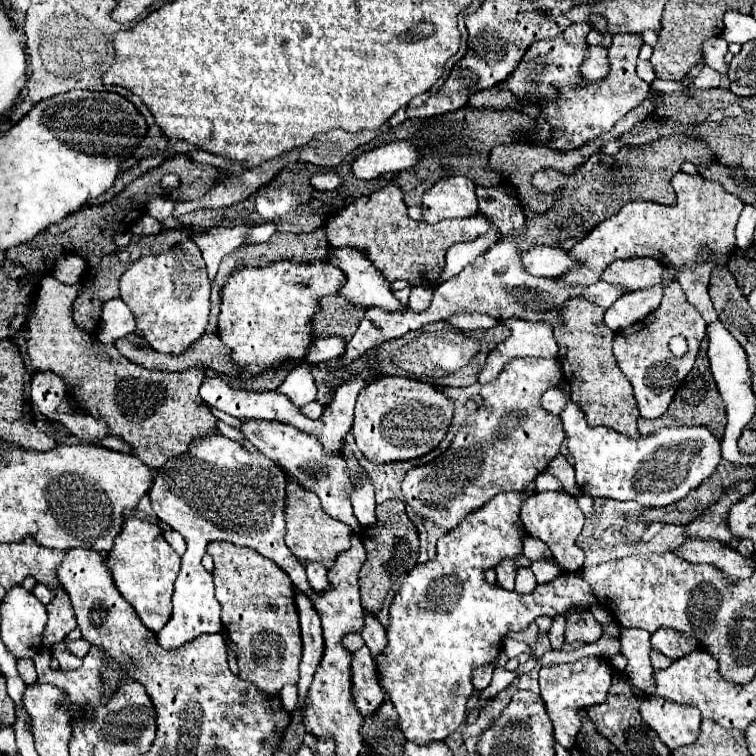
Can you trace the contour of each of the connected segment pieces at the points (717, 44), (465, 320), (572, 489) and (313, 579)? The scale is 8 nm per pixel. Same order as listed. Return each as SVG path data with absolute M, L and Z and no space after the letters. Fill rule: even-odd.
M716 36L716 38L710 38L708 42L704 42L706 64L712 66L714 70L718 70L720 74L726 74L726 62L724 62L726 52L728 52L728 42L724 40L724 36Z
M458 314L458 316L452 316L448 322L454 328L460 328L462 332L472 332L472 330L482 330L482 328L486 330L486 328L496 326L496 320L484 314Z
M556 456L550 466L548 466L548 472L552 472L560 482L562 482L562 490L572 494L572 496L578 496L580 494L580 488L576 486L574 482L574 466L568 462L566 456Z
M308 562L306 566L306 574L308 574L308 584L314 590L328 590L328 576L326 576L326 568L318 562Z

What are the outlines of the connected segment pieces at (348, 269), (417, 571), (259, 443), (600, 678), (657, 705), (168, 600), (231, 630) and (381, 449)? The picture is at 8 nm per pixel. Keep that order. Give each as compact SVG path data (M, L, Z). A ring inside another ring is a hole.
M332 248L328 260L346 276L346 282L338 290L340 298L354 306L380 306L394 314L394 310L390 310L390 282L364 258L364 254L360 254L360 250Z
M506 492L506 494L496 494L496 496L494 496L494 498L492 498L492 500L488 500L488 502L486 502L486 504L484 504L484 508L480 508L480 510L476 510L476 512L472 512L472 514L468 514L468 518L464 518L464 522L460 522L460 526L458 526L458 528L456 528L456 530L452 530L452 532L448 532L448 534L444 534L444 536L442 536L442 538L440 538L440 540L438 540L438 552L436 552L436 558L434 558L434 560L432 560L432 562L426 562L426 564L416 564L416 566L414 566L414 570L410 570L410 572L408 572L408 576L406 576L406 578L404 578L404 582L402 582L402 586L400 586L400 590L398 590L398 592L396 592L396 598L394 598L394 602L392 602L392 606L390 606L390 626L388 626L388 632L386 632L386 636L388 636L388 646L386 646L386 650L384 650L384 654L382 654L382 656L378 656L378 658L376 658L376 664L378 664L378 674L380 674L380 684L382 684L382 690L384 690L384 692L388 692L388 696L390 696L390 700L392 700L392 702L394 702L394 706L396 706L396 710L398 710L398 714L400 714L400 730L402 730L402 732L404 732L404 736L406 736L406 738L408 738L408 740L410 740L410 742L416 742L416 744L424 744L424 742L430 742L430 740L444 740L444 738L446 738L446 736L448 736L448 734L450 734L450 732L454 732L454 730L456 730L456 728L458 728L458 726L460 726L460 724L462 724L462 722L464 722L464 720L466 720L466 704L468 704L468 700L470 700L470 698L472 698L472 694L474 694L474 684L472 684L472 672L474 672L474 670L476 670L476 668L480 668L480 666L486 666L486 664L492 664L492 662L494 662L494 660L496 660L496 658L498 658L498 654L500 654L500 652L502 652L502 640L504 640L504 638L506 638L506 636L508 636L508 634L510 634L510 632L520 632L520 630L524 630L524 628L526 628L526 626L528 626L528 624L530 624L530 622L534 622L534 620L536 620L536 618L538 618L538 616L550 616L550 618L554 618L554 616L570 616L570 614L572 614L572 612L574 612L574 610L576 610L576 612L582 612L582 610L586 610L586 608L590 608L590 606L592 606L592 604L594 604L594 602L596 602L596 596L594 596L594 592L592 592L592 588L590 588L590 586L588 586L588 582L584 582L584 580L582 580L582 578L580 578L580 576L578 576L578 574L560 574L560 576L558 576L558 578L554 578L554 580L552 580L552 582L548 582L548 584L540 584L540 586L538 586L538 584L536 584L536 578L534 578L534 574L532 574L532 570L530 570L530 568L518 568L518 572L516 572L516 590L518 590L518 594L516 594L516 592L508 592L508 590L504 590L504 588L500 588L500 586L490 586L490 584L488 584L488 582L484 582L484 580L486 580L486 578L484 578L484 572L486 572L486 570L488 570L488 568L494 568L494 566L498 566L498 564L500 564L500 562L504 562L504 560L506 560L506 558L518 558L518 556L522 556L522 548L524 548L524 538L526 538L526 530L524 530L524 528L522 528L522 526L520 526L520 510L522 510L522 506L524 506L524 502L526 502L526 494L524 494L524 492ZM462 580L482 580L482 582L484 582L484 584L482 584L482 582L480 582L480 584L478 584L478 582L476 582L476 586L452 586L452 584L462 584Z
M242 420L242 432L246 434L246 438L264 454L268 456L272 462L276 462L288 478L292 478L294 482L298 482L300 486L304 486L304 490L314 492L320 502L322 508L326 510L328 516L332 516L334 520L340 520L352 528L358 526L354 514L352 514L352 504L350 504L350 492L354 490L352 486L352 478L350 478L350 468L348 468L348 460L344 456L342 450L336 452L328 452L324 450L322 442L306 432L300 432L298 428L290 426L290 424L282 424L282 422L266 422L266 420Z
M587 656L571 664L552 664L540 668L540 696L554 724L554 738L564 748L572 748L574 734L580 730L578 710L606 700L612 682L612 666L608 658Z
M648 696L642 706L640 714L650 726L656 730L660 740L670 748L682 748L700 736L700 710L694 706L678 706L668 700L660 700L660 696Z
M136 517L128 518L116 536L108 558L116 588L134 606L144 626L152 632L164 628L172 612L172 590L180 572L180 554L164 540L162 530L156 524Z
M210 542L206 552L214 558L212 576L216 598L222 604L222 624L238 646L240 678L272 696L276 696L286 684L298 684L302 636L288 574L252 548Z
M380 376L358 396L352 434L366 458L372 462L410 460L424 456L440 444L452 420L454 404L432 384L408 376Z

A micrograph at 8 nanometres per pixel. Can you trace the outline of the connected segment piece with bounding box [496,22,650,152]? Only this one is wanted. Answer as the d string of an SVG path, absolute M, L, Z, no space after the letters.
M584 22L570 24L564 32L560 32L554 38L532 42L532 46L526 50L526 54L522 56L516 70L504 82L496 84L498 90L510 90L514 94L514 110L532 120L532 128L528 128L524 134L524 138L528 138L526 142L530 142L534 146L546 146L546 148L552 148L558 152L572 152L572 150L584 146L586 142L598 138L600 134L608 132L628 110L636 108L650 94L650 84L644 82L642 78L638 78L638 74L636 74L638 52L640 52L640 46L644 44L640 34L616 34L614 36L612 46L608 48L610 72L606 74L606 78L586 80L582 76L580 66L588 52L588 42L586 42L588 30L590 30L590 26Z

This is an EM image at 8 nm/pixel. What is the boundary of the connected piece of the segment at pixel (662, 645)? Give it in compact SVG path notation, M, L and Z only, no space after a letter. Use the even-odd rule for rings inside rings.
M658 628L652 634L650 642L652 642L652 650L658 650L674 660L700 648L700 640L696 636L686 636L678 630L668 630L668 628Z

